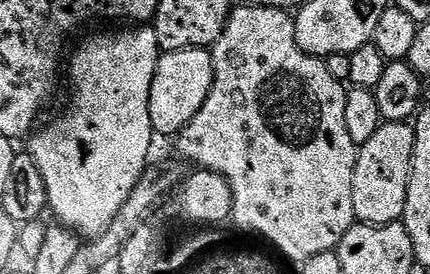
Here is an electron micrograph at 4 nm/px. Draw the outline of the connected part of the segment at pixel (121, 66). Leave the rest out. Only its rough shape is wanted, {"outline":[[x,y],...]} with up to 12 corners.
{"outline":[[149,25],[97,35],[27,153],[81,237],[115,221],[150,162]]}

